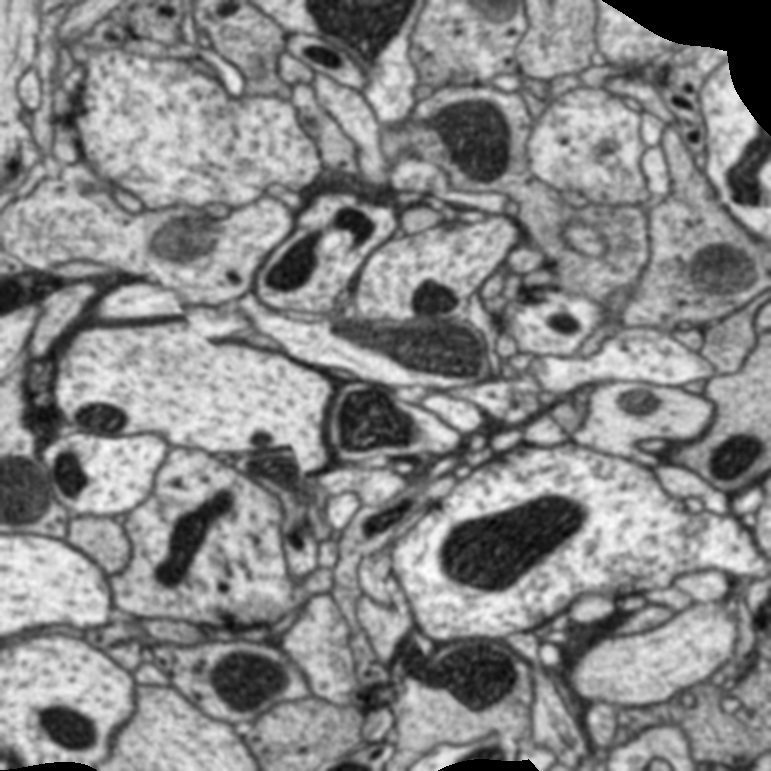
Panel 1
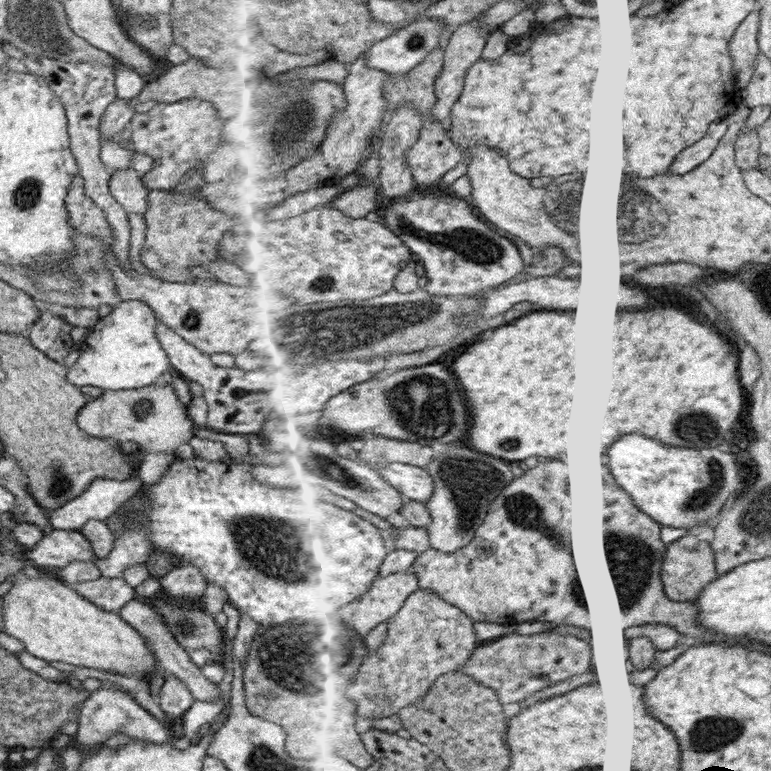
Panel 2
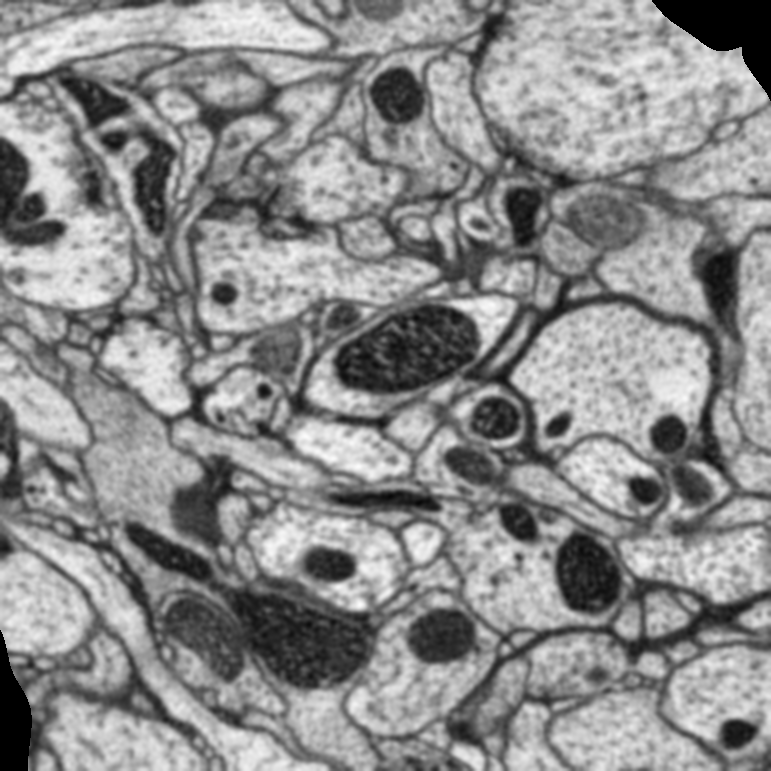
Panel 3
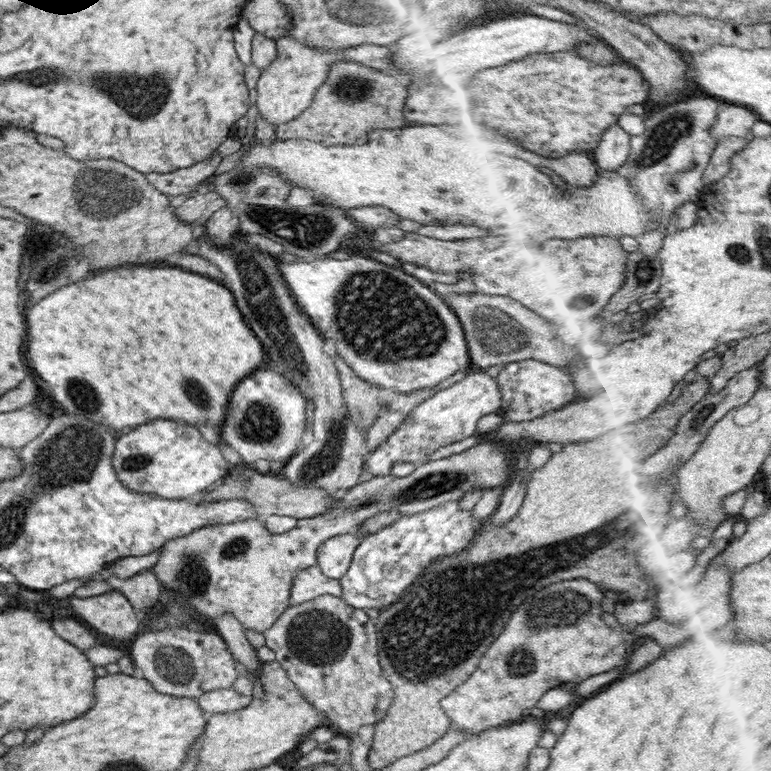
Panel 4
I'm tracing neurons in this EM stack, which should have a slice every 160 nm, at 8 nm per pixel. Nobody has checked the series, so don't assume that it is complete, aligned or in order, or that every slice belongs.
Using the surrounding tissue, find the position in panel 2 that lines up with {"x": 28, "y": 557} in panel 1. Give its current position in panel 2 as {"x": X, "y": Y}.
{"x": 749, "y": 582}

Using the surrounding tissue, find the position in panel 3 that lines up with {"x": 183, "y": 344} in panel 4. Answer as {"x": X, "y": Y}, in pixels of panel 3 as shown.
{"x": 585, "y": 371}

